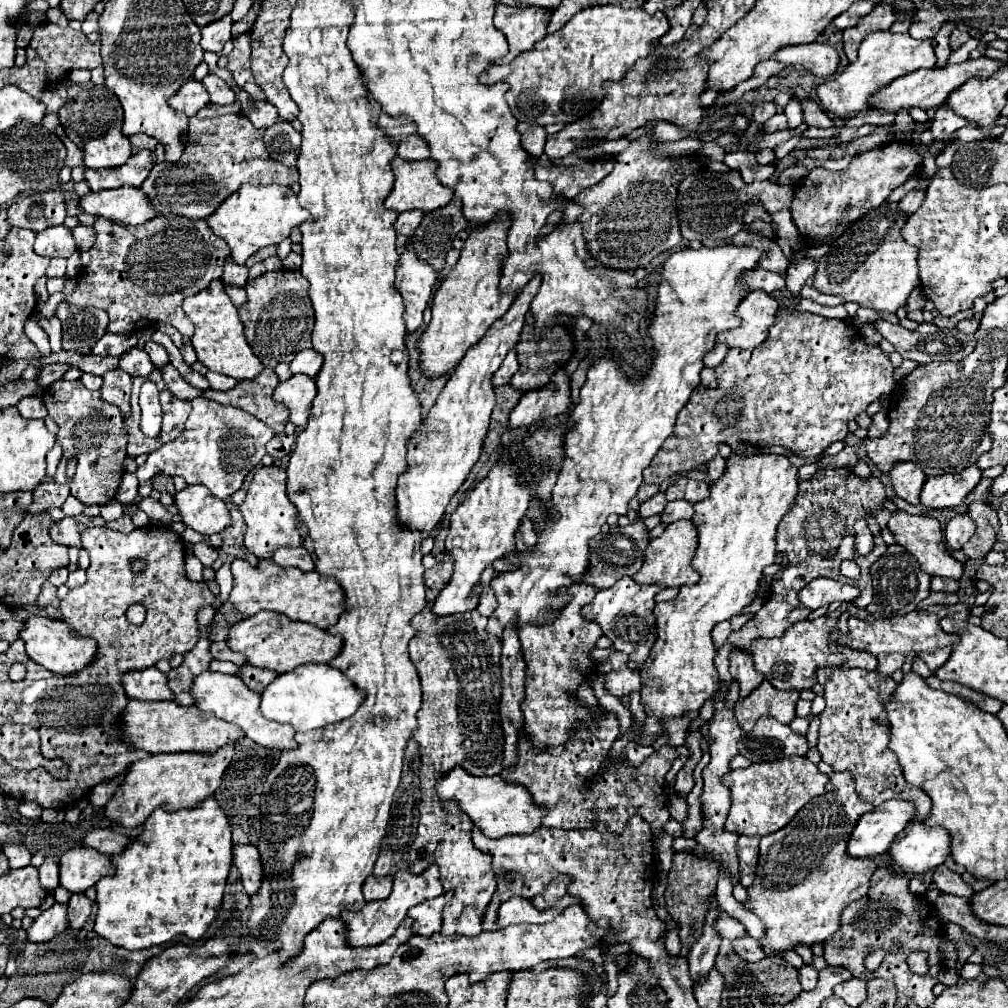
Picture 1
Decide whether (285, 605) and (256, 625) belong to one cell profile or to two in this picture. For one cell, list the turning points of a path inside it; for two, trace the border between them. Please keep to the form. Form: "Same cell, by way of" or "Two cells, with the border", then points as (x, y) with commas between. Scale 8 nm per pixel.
Two cells, with the border (243, 618), (257, 615), (260, 611), (273, 611), (280, 615), (286, 615), (292, 621), (315, 625), (320, 629), (326, 630)

